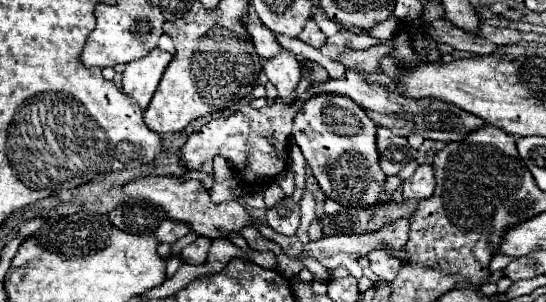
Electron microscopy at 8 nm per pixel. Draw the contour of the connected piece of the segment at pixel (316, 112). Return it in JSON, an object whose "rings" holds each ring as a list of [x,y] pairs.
{"rings":[[[346,96],[308,98],[294,118],[292,136],[328,198],[344,206],[378,204],[378,194],[384,188],[386,176],[378,166],[376,124],[354,100]]]}

